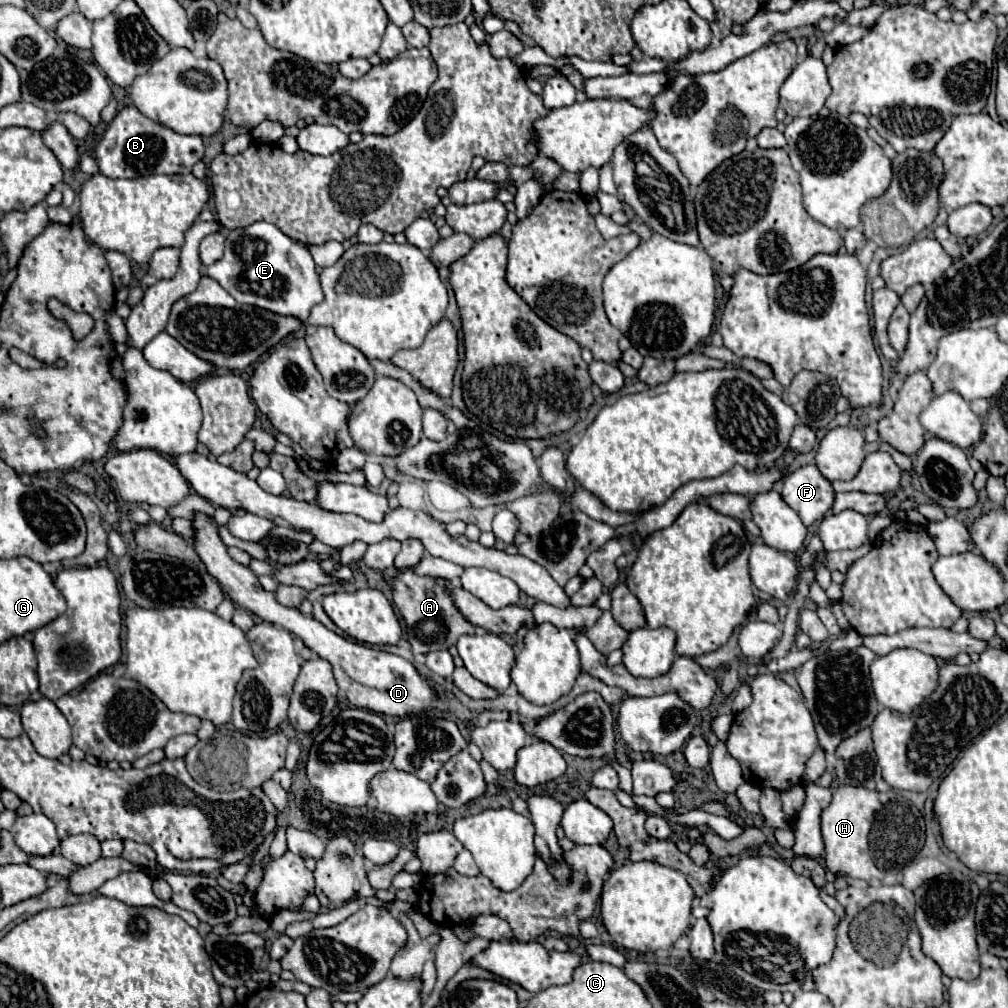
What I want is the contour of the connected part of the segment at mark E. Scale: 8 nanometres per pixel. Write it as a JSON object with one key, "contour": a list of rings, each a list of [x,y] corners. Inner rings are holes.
{"contour":[[[254,222],[246,228],[230,230],[224,256],[204,268],[204,274],[218,280],[240,304],[258,306],[282,316],[296,316],[300,320],[306,320],[310,308],[324,300],[316,264],[308,248],[296,244],[278,226],[268,222]]]}

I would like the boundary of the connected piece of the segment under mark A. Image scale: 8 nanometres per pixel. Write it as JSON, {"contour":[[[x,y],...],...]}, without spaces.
{"contour":[[[412,568],[402,570],[396,576],[396,584],[392,588],[392,598],[398,610],[406,620],[408,642],[412,644],[414,654],[426,654],[432,650],[448,650],[458,642],[462,634],[474,634],[474,626],[460,614],[448,588],[438,584],[434,576],[418,576]]]}

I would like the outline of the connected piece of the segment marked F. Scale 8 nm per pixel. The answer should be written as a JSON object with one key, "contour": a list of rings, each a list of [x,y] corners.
{"contour":[[[810,464],[784,480],[782,498],[800,516],[804,526],[812,526],[832,510],[834,490],[818,468]]]}

